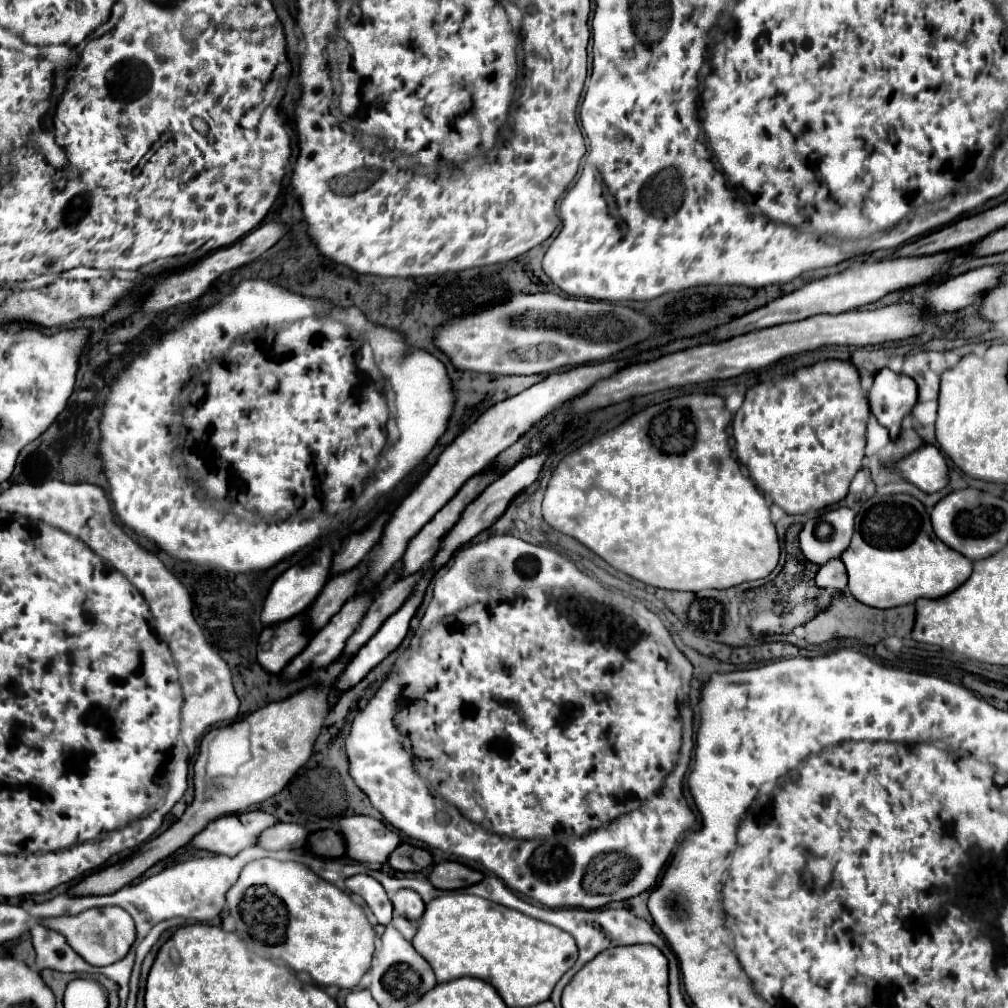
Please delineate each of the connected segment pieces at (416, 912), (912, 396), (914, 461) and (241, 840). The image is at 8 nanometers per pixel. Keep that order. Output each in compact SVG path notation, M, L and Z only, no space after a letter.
M400 889L394 897L392 897L392 905L394 905L394 911L410 921L416 921L422 917L424 913L424 901L422 897L412 891L412 889Z
M882 369L874 377L868 399L878 423L890 431L890 439L896 439L904 417L912 413L918 401L916 381L912 381L908 375L894 373L892 369Z
M922 445L918 453L900 461L898 469L908 481L926 493L936 493L948 483L946 459L934 445Z
M264 811L230 813L230 815L210 821L204 831L196 833L190 845L196 849L212 851L212 853L236 855L242 849L254 845L256 837L264 829L272 827L274 823L276 823L276 817Z

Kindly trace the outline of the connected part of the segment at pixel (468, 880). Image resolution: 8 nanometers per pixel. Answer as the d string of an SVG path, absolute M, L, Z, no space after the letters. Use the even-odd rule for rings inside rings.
M456 861L436 863L428 871L428 881L438 889L462 889L462 887L478 883L480 879L482 879L480 871L470 869Z

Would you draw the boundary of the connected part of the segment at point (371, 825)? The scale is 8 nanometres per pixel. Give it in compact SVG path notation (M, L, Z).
M364 815L342 817L338 831L344 833L348 845L346 857L360 863L386 863L400 843L400 835L392 827Z

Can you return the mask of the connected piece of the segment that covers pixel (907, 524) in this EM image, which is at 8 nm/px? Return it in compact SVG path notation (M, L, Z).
M904 493L880 497L880 501L868 499L860 507L860 511L856 515L856 529L854 529L852 543L842 553L840 559L848 569L850 593L864 605L878 607L878 609L914 603L920 597L938 599L942 595L952 593L956 587L960 587L972 573L972 561L968 561L968 557L964 557L962 553L948 549L948 545L944 545L936 537L936 533L930 525L930 515L926 513L924 505L918 499L914 499L912 495L904 495Z

